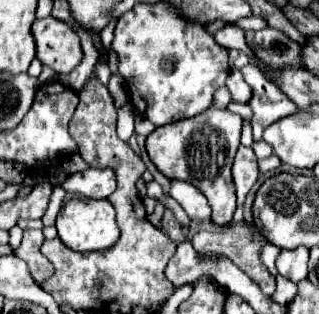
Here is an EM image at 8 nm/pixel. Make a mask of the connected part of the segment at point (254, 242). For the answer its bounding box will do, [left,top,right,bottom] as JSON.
[195,223,275,295]

